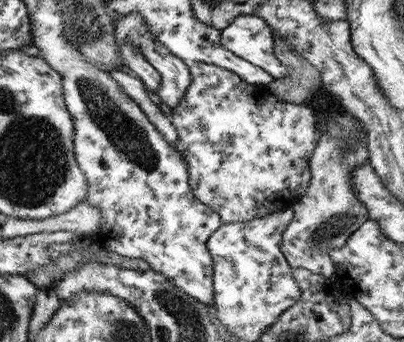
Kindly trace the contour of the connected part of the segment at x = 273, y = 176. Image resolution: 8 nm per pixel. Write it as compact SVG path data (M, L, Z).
M190 62L192 80L176 107L171 107L177 139L172 145L184 158L193 195L220 216L221 224L246 222L290 207L309 186L308 158L321 132L311 105L279 101L265 85L253 85L215 64Z

